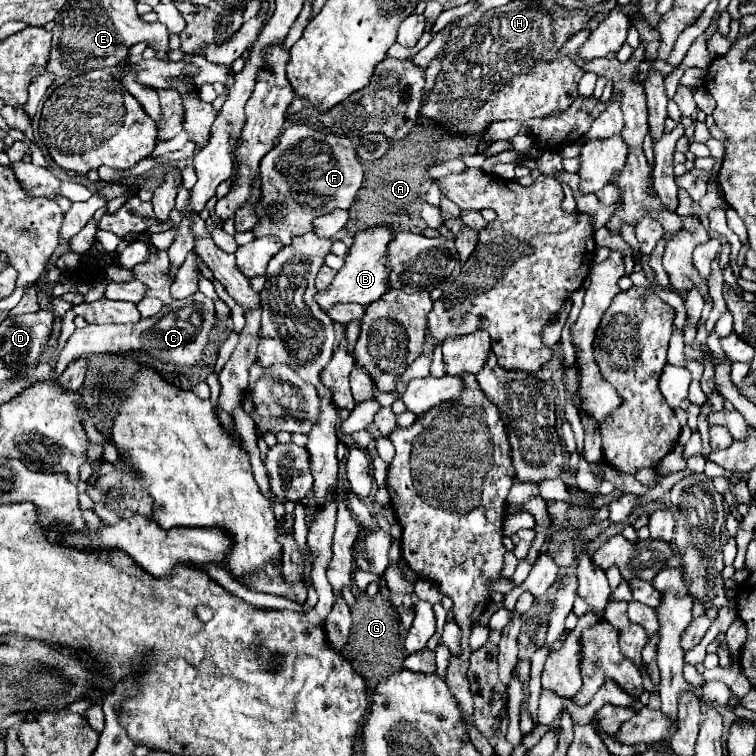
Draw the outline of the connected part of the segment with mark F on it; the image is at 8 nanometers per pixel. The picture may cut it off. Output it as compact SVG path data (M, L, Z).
M306 124L284 128L276 148L272 148L272 152L260 162L260 200L254 208L258 216L254 236L262 238L272 234L288 244L296 234L312 232L318 216L324 216L338 206L352 206L362 180L362 162L350 138Z

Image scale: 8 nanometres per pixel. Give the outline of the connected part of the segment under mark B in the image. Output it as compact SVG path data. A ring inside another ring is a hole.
M378 226L378 228L370 228L370 230L356 234L354 246L350 248L350 254L344 258L344 268L338 270L338 274L334 276L328 290L316 294L316 302L320 304L320 308L324 308L328 312L328 308L332 308L336 304L348 304L348 302L368 306L368 304L376 302L382 294L386 294L388 268L384 264L384 256L386 256L386 246L390 240L392 240L392 228L388 228L388 226Z

